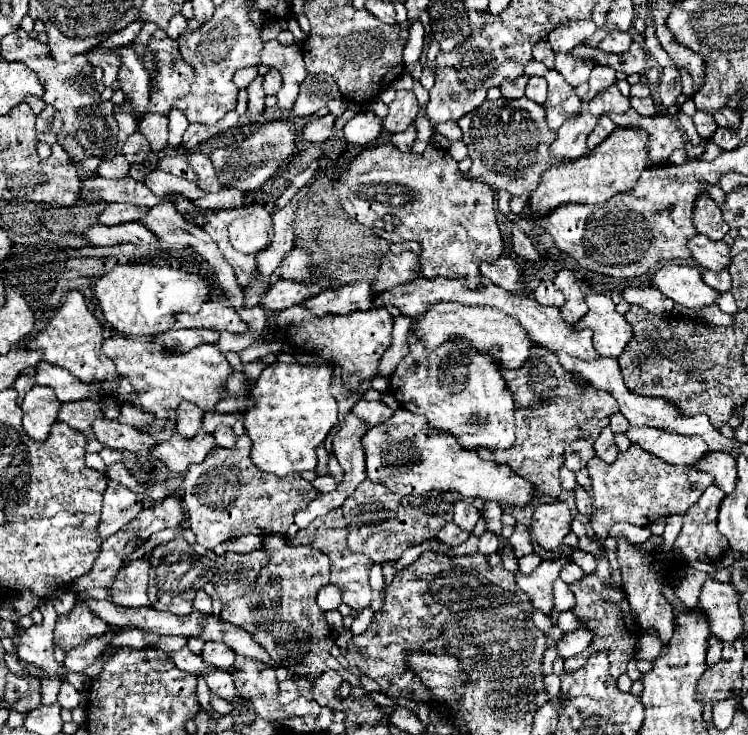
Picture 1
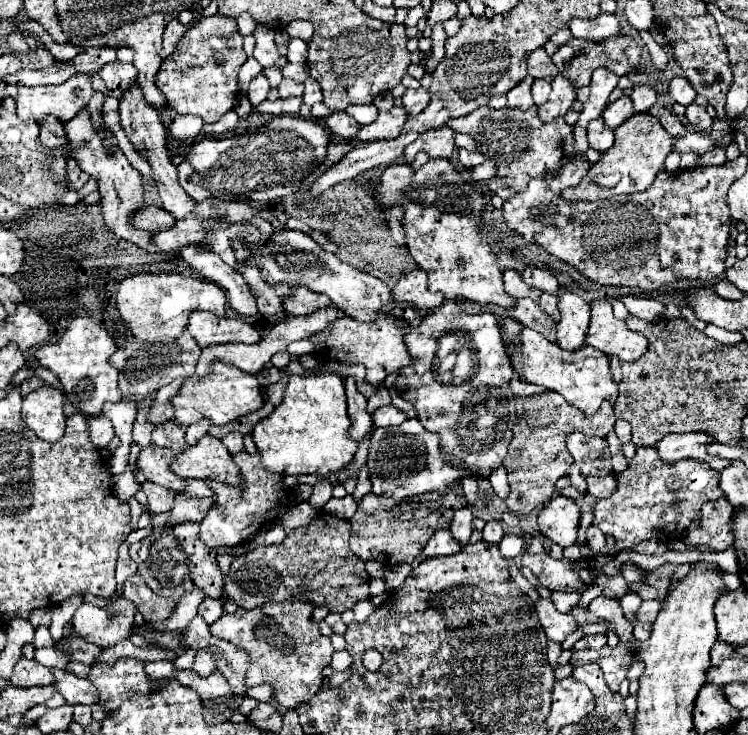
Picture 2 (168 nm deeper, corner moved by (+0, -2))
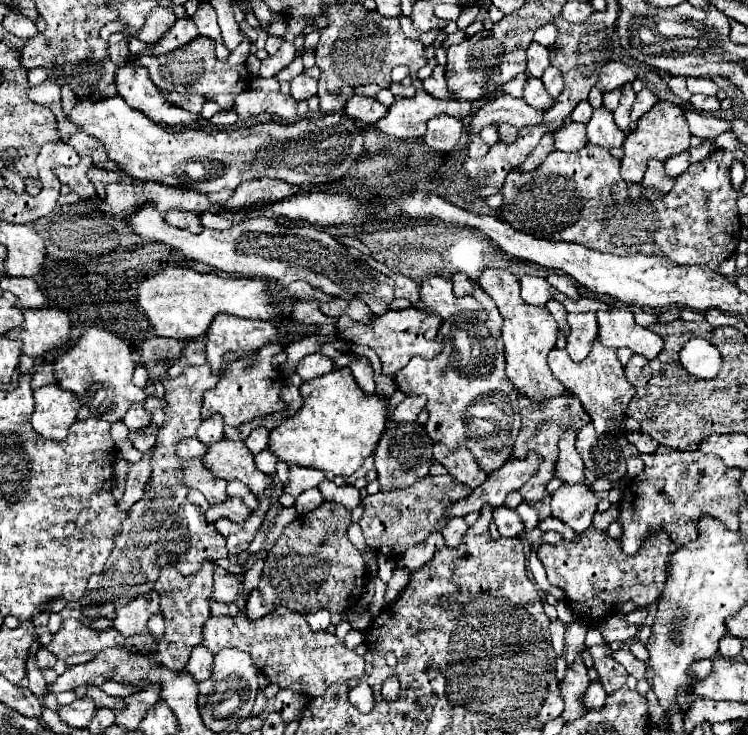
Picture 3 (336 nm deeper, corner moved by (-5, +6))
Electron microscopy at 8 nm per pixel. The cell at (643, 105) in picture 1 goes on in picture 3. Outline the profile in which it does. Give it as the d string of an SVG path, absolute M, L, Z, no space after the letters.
M686 110L684 118L690 126L692 136L698 136L698 138L710 138L710 136L716 138L718 134L722 134L730 128L728 120L716 118L714 114L702 114L702 112L696 112L696 110Z

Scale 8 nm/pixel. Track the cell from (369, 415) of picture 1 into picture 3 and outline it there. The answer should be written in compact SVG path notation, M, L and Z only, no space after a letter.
M406 396L392 412L394 422L414 422L418 412L426 406L424 396Z

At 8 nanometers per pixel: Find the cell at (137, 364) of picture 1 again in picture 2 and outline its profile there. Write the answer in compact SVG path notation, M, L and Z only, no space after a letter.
M213 364L213 374L205 378L187 378L181 392L171 398L175 406L175 418L181 426L191 426L201 418L209 418L215 426L225 426L241 416L247 416L263 406L265 398L261 396L261 384L253 374L241 372L235 366L227 364Z

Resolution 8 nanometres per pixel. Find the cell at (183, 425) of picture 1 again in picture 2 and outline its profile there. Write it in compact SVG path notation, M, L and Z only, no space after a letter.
M201 420L201 422L193 424L193 426L189 426L189 428L187 428L187 434L185 434L187 444L191 444L191 446L193 446L193 444L197 444L197 442L207 434L209 426L211 426L211 422L209 422L209 420Z

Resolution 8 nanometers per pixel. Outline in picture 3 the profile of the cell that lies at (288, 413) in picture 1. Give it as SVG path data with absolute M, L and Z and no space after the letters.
M334 368L324 376L304 382L300 396L304 398L302 408L270 432L268 450L286 464L328 470L348 478L362 466L362 460L374 450L384 432L384 398L378 394L366 396L354 382L350 368Z

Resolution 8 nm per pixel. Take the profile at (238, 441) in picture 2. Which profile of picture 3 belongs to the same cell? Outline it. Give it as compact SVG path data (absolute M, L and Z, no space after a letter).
M262 426L260 428L254 428L250 432L250 436L244 440L246 448L250 448L252 454L258 454L260 450L264 450L268 446L268 434L270 434L268 428L262 428Z

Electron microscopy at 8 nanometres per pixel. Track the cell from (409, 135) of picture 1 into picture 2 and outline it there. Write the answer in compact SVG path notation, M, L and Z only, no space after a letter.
M441 126L421 134L405 150L405 160L413 162L417 152L425 152L429 158L451 158L455 154L455 132L449 126Z

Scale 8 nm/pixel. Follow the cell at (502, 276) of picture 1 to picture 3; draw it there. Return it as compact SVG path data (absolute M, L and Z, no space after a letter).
M524 276L520 280L522 300L532 306L544 306L550 298L560 298L560 294L540 276Z

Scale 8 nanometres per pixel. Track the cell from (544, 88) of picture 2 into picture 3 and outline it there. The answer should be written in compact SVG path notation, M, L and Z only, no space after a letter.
M554 66L546 68L546 72L542 74L542 82L544 82L544 86L546 86L546 90L552 98L560 96L560 92L564 88L564 82L562 82L562 76L560 76L558 68L554 68Z

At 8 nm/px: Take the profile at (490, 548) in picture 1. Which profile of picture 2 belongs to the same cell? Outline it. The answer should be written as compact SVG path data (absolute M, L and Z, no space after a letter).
M489 520L489 522L485 524L485 528L483 528L483 540L485 540L487 544L499 544L503 536L505 536L505 530L503 530L501 522Z

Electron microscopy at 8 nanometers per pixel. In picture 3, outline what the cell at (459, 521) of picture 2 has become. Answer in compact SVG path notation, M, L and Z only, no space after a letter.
M454 516L454 518L446 524L446 528L442 530L442 536L446 538L446 546L456 546L456 544L460 544L462 536L466 534L466 530L468 530L468 524L466 524L464 516Z

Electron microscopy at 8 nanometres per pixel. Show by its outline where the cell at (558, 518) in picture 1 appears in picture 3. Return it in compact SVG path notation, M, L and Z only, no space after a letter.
M562 484L554 494L552 494L552 516L570 526L576 534L582 534L588 526L590 520L596 512L598 498L586 484Z

